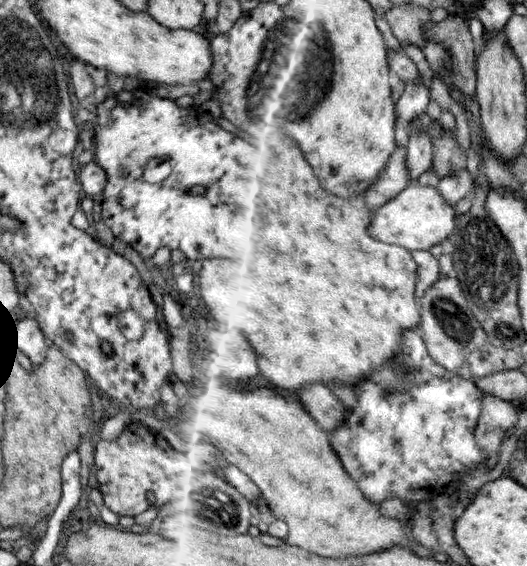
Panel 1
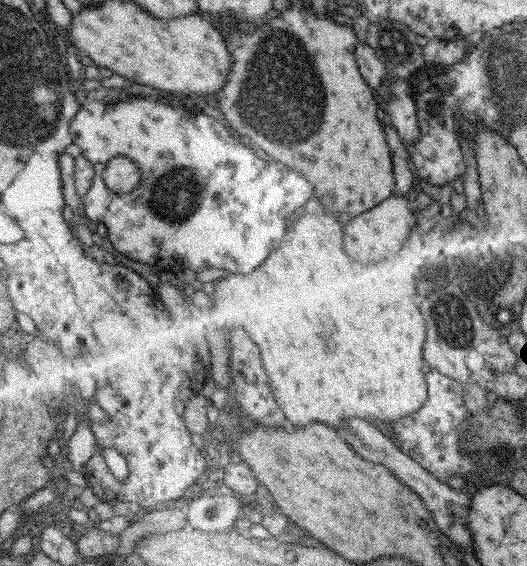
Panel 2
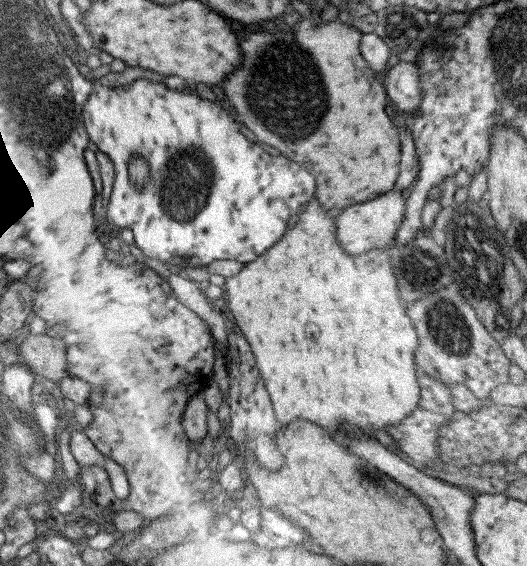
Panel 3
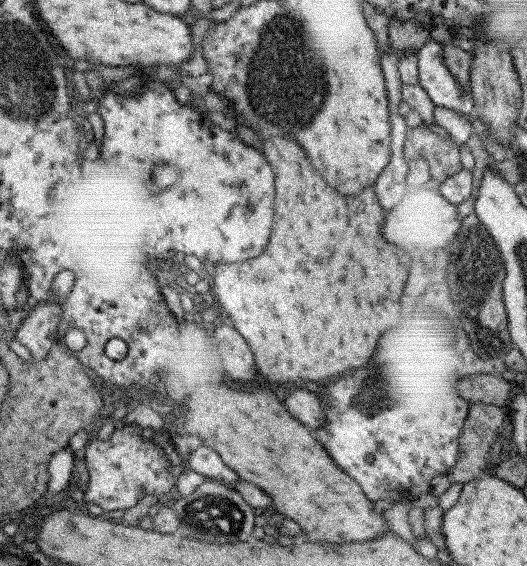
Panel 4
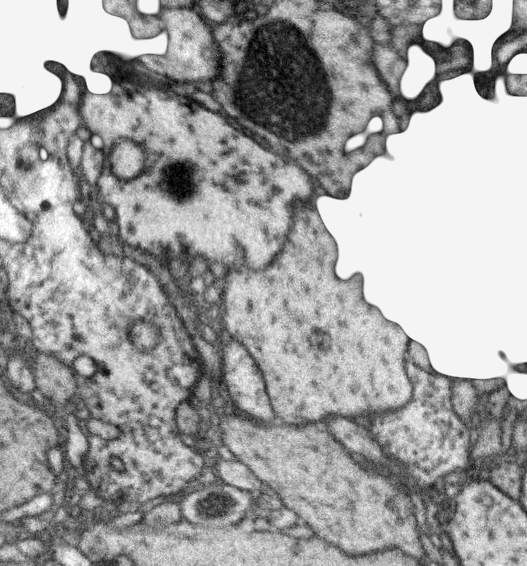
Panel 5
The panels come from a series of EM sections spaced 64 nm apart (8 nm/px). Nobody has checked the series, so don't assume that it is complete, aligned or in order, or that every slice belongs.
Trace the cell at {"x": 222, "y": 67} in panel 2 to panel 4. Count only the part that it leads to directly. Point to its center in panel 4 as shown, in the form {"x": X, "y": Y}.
{"x": 91, "y": 22}

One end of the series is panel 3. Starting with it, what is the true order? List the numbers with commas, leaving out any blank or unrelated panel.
3, 2, 5, 1, 4

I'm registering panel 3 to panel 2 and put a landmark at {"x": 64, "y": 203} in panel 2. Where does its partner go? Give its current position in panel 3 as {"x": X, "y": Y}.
{"x": 96, "y": 203}

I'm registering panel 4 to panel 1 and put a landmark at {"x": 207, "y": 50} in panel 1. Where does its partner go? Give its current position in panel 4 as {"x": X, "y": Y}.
{"x": 201, "y": 37}

